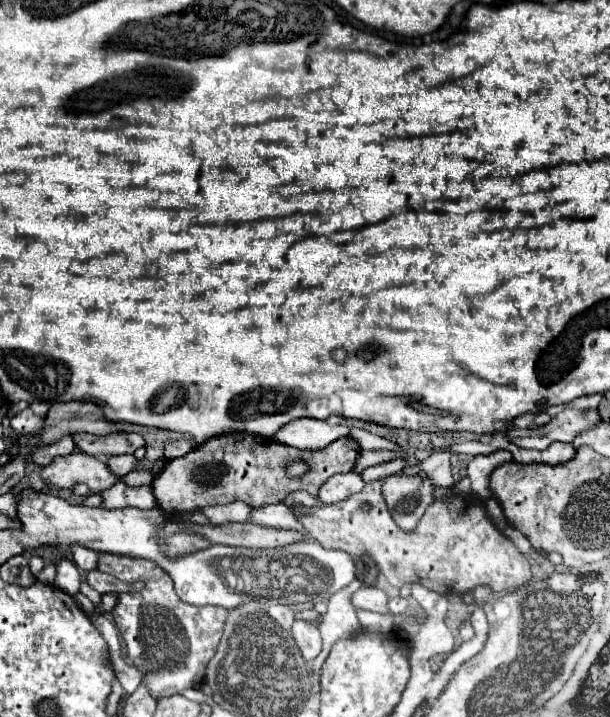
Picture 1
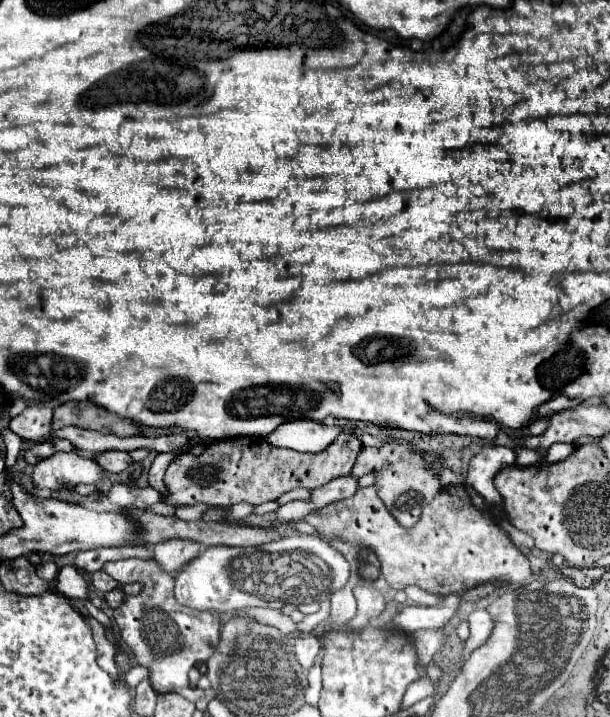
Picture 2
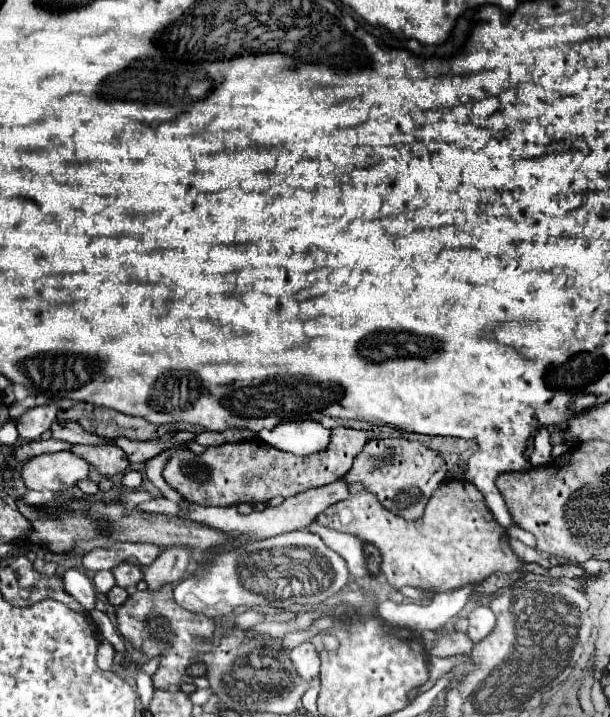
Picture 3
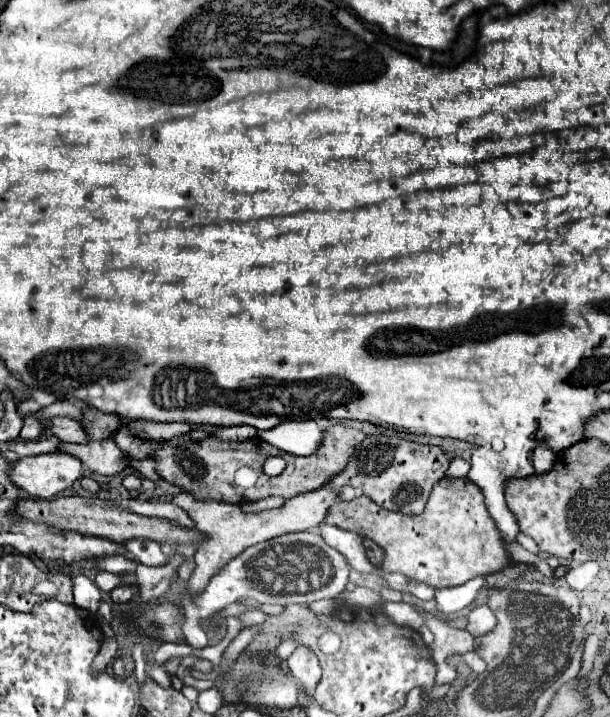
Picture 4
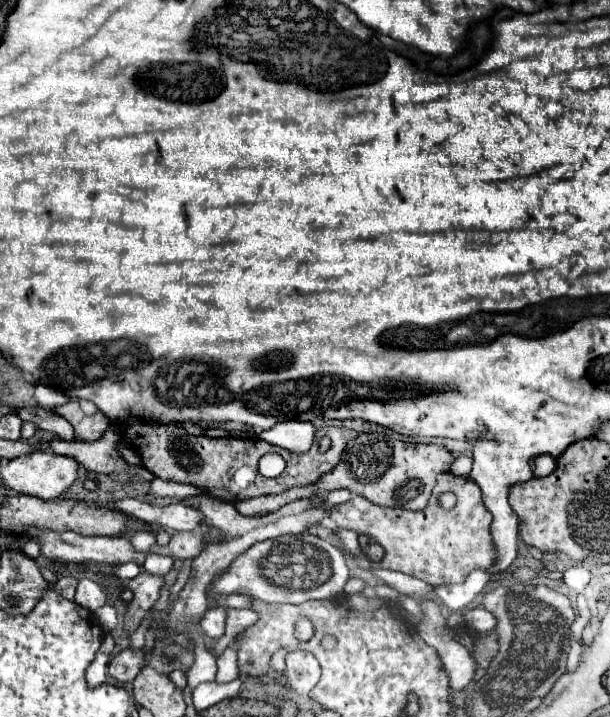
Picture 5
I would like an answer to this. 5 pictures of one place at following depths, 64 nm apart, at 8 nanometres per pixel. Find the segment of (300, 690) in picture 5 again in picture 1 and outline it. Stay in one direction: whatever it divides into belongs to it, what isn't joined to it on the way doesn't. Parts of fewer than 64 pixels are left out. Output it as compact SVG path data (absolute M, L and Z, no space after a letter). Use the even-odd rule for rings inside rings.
M296 618L294 626L292 626L292 636L294 636L296 646L300 648L304 660L312 660L320 654L322 640L320 640L320 632L318 632L316 624Z

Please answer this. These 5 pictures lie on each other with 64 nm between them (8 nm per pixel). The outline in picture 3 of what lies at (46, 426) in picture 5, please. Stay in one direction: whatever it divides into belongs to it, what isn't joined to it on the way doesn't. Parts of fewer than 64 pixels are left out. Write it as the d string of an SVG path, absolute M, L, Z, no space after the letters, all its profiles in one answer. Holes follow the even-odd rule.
M54 422L52 424L52 438L58 440L66 440L70 444L84 444L84 446L98 446L98 444L116 444L110 438L102 438L98 434L92 434L88 430L84 430L80 424L76 422Z

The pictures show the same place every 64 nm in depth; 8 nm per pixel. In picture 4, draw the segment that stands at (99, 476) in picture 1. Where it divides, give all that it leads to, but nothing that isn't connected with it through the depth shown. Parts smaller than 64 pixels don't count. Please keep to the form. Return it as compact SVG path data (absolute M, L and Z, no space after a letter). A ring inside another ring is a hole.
M52 452L18 460L10 472L10 478L26 494L50 498L80 480L82 470L82 462L76 456Z

